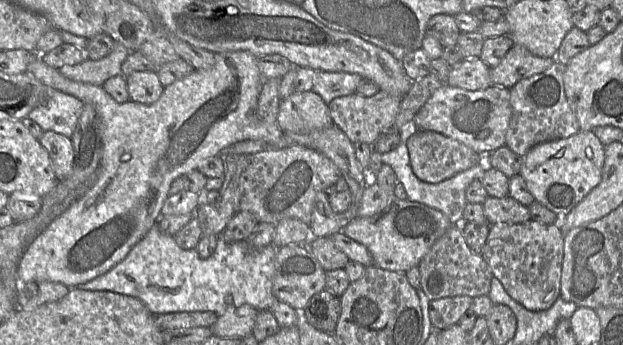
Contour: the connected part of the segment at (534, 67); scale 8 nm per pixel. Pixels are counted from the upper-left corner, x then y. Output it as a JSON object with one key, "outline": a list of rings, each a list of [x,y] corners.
{"outline":[[[513,44],[502,60],[490,68],[490,79],[493,85],[510,88],[521,79],[547,70],[555,60],[535,56],[525,47]]]}

